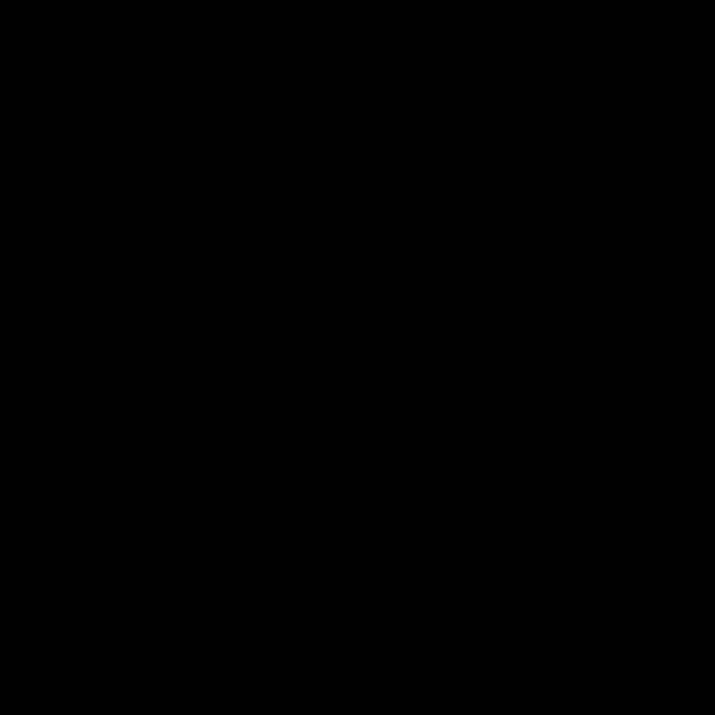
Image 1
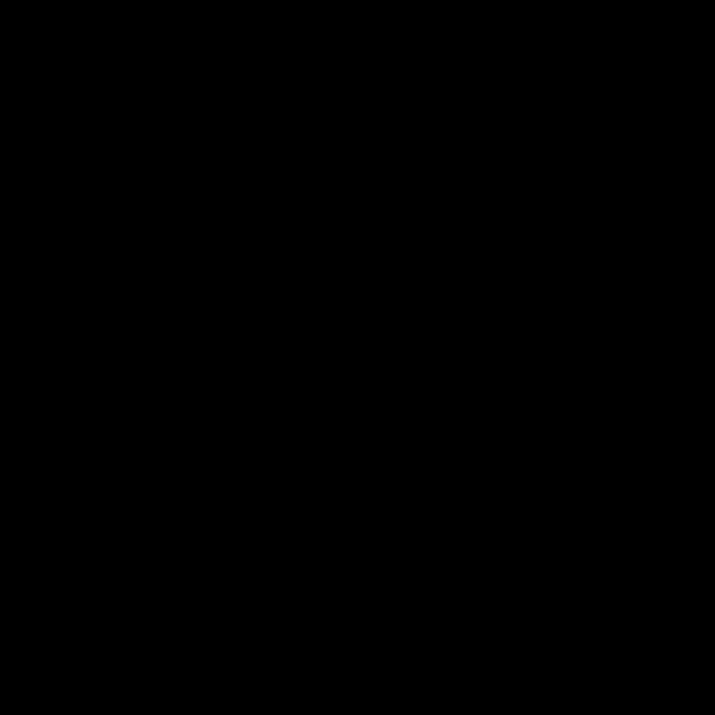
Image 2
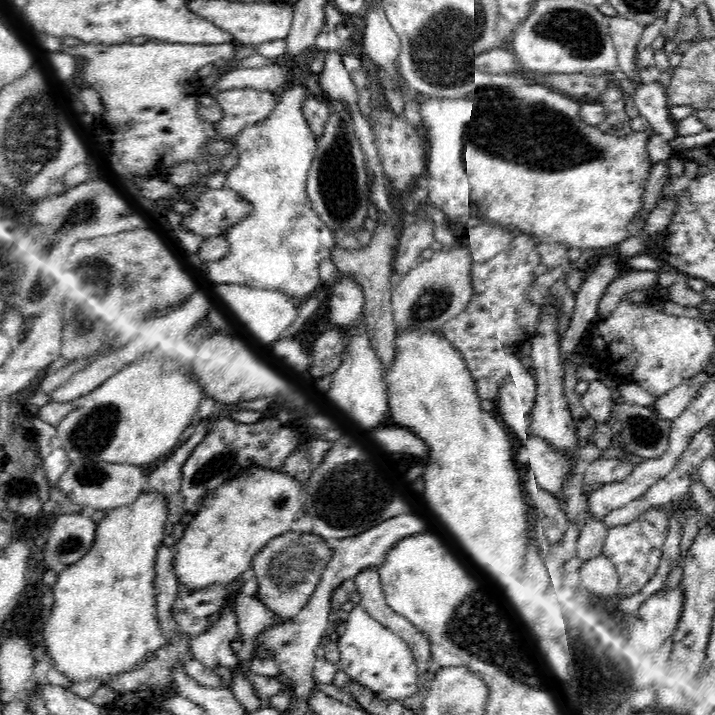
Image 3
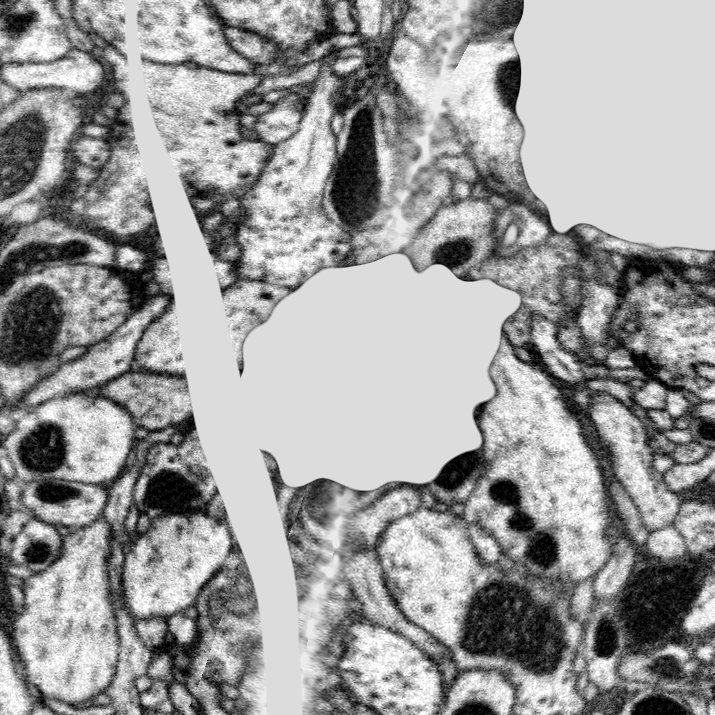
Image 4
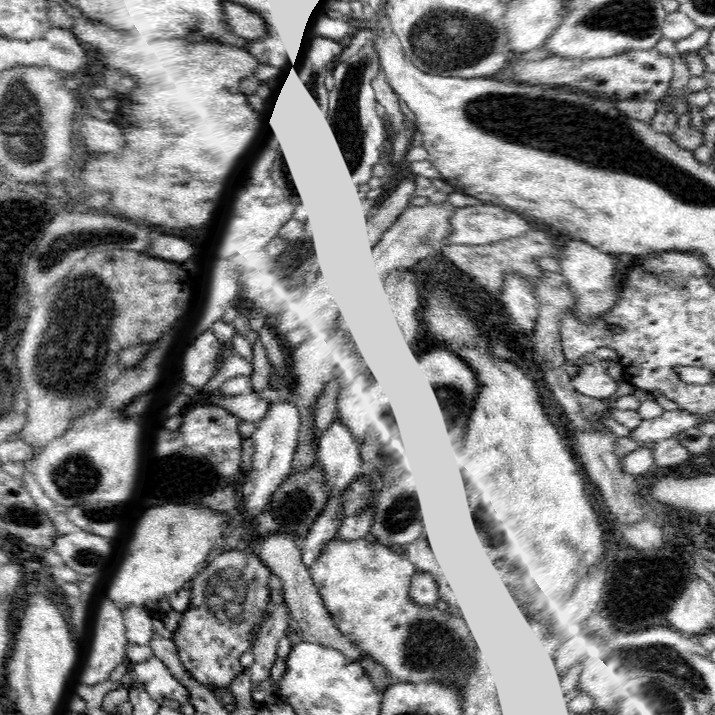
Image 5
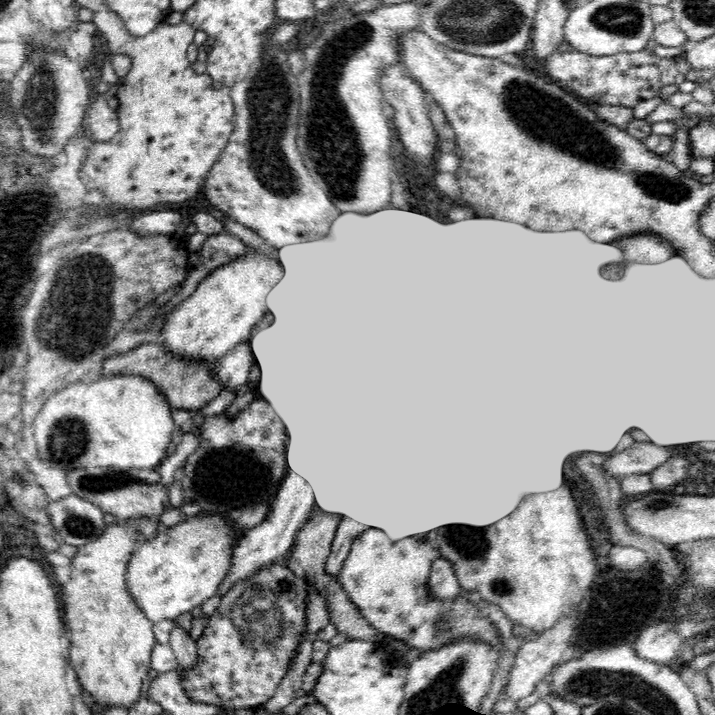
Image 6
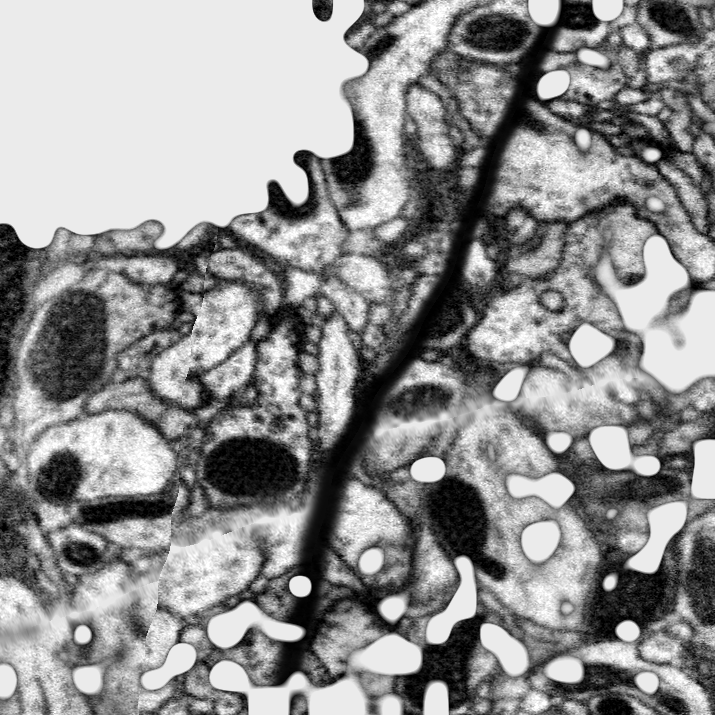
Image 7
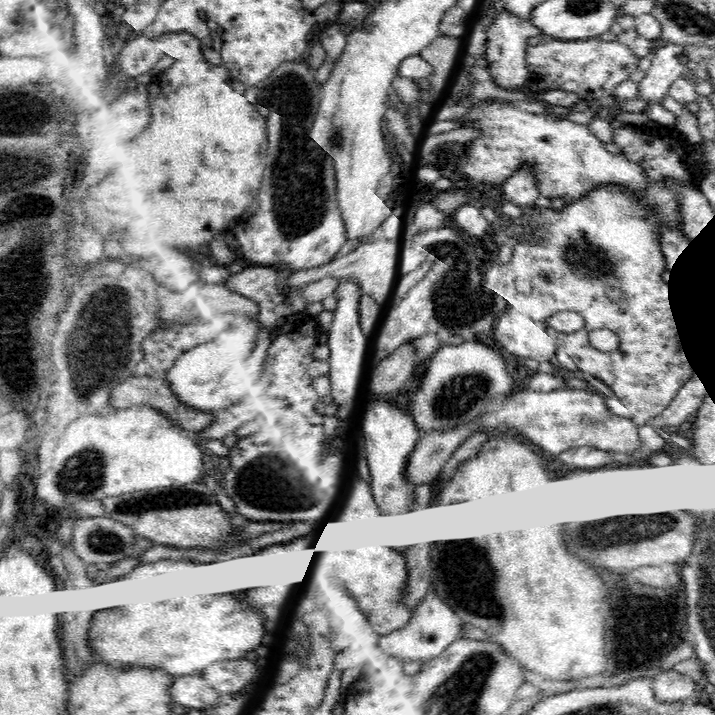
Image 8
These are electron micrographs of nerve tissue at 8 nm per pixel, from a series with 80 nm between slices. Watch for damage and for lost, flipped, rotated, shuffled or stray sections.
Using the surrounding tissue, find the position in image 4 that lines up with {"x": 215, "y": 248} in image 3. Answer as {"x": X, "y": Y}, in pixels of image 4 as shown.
{"x": 232, "y": 250}

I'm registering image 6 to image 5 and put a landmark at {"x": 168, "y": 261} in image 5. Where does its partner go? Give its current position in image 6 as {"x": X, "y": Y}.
{"x": 162, "y": 230}

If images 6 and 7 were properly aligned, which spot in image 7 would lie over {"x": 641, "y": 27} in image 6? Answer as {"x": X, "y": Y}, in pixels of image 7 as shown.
{"x": 600, "y": 28}

